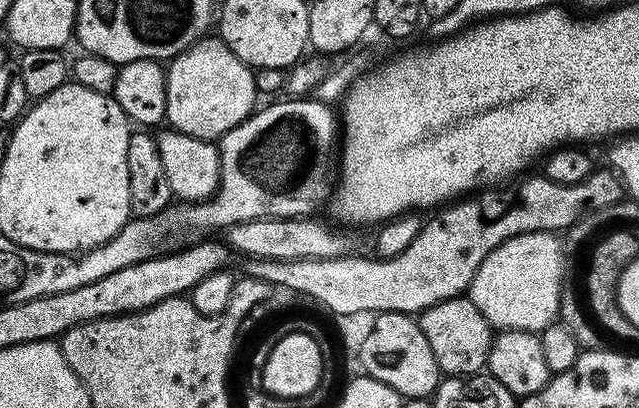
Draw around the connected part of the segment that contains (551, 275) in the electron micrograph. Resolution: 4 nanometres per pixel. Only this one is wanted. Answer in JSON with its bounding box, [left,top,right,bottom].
[466,231,564,331]

